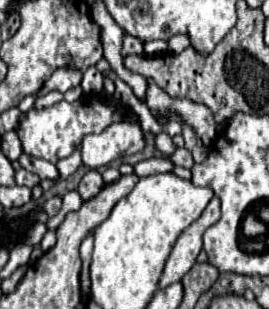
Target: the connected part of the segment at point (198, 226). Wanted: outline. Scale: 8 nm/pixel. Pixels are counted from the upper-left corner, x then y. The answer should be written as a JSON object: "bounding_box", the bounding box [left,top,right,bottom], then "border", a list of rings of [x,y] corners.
{"bounding_box":[160,195,220,289],"border":[[[214,195],[212,201],[208,203],[208,207],[202,211],[202,215],[190,227],[186,227],[182,231],[182,235],[178,237],[178,241],[166,261],[164,273],[160,277],[162,289],[180,281],[192,269],[198,253],[202,251],[202,233],[210,225],[214,225],[218,219],[220,219],[220,199]]]}

